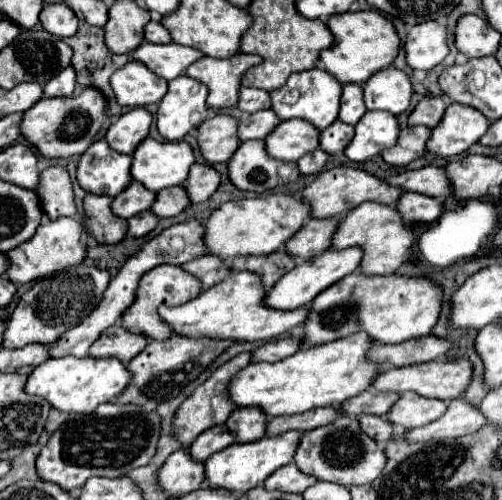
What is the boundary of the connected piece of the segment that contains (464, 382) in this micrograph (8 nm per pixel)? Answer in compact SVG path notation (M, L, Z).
M436 359L436 361L428 361L422 365L410 365L404 369L388 369L378 373L378 377L374 377L374 389L376 391L394 391L394 393L404 393L404 391L414 391L422 397L436 397L442 401L452 401L456 397L460 397L464 393L464 389L468 387L472 379L472 365L466 359Z

